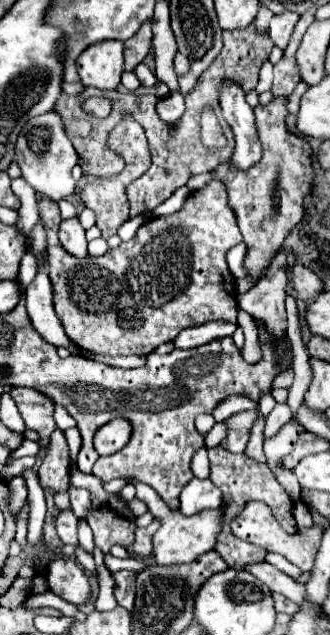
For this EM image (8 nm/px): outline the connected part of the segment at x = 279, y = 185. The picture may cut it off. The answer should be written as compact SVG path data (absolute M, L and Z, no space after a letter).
M273 98L267 106L255 106L255 126L257 136L263 148L263 156L259 164L249 170L237 170L229 162L221 162L211 170L215 180L221 180L227 188L229 206L235 212L239 230L243 234L243 242L247 244L247 256L243 260L243 268L253 284L263 278L267 264L271 264L275 252L283 248L285 236L293 230L293 226L303 218L303 198L311 192L313 182L313 166L311 166L311 148L305 138L291 134L285 126L287 116L285 98Z

